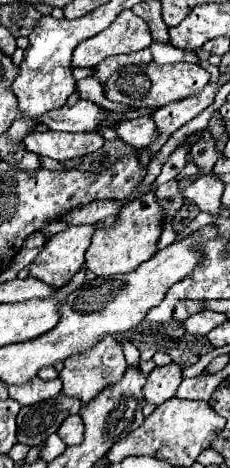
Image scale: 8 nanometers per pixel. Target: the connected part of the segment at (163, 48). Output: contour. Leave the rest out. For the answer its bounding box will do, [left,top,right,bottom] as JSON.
[151,42,199,64]

